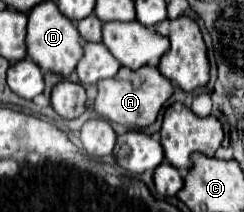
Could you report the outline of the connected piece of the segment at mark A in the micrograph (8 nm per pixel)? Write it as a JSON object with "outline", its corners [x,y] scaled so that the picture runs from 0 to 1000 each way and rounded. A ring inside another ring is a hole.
{"outline":[[[611,302],[578,330],[529,330],[504,311],[463,368],[398,387],[398,415],[406,415],[406,443],[381,491],[389,528],[422,566],[480,575],[529,604],[602,604],[611,585],[627,585],[643,566],[652,519],[709,443],[701,387],[676,358],[660,358],[660,340],[635,311],[611,311]]]}

